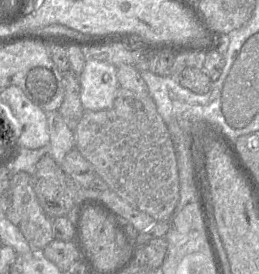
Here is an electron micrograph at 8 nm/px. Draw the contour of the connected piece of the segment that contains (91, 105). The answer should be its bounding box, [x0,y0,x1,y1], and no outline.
[79,58,120,111]

